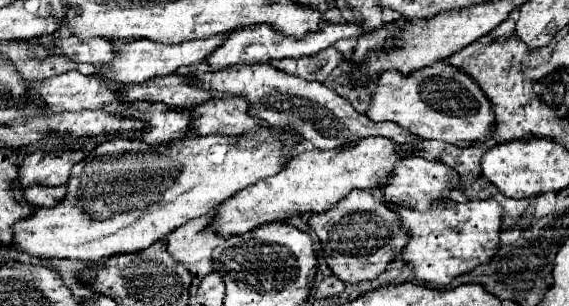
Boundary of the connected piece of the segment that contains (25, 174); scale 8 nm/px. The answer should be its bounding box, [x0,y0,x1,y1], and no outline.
[19,151,89,189]

